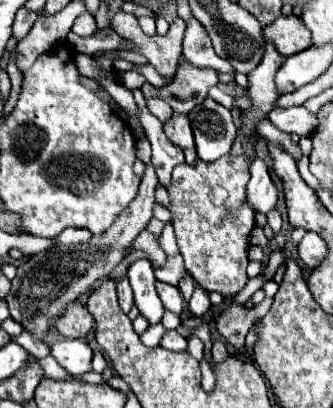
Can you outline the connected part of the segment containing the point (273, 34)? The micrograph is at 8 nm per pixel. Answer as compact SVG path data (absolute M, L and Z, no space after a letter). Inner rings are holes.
M279 16L269 26L263 26L265 42L273 44L281 56L297 54L311 46L311 36L307 28L303 28L301 18L297 16Z

